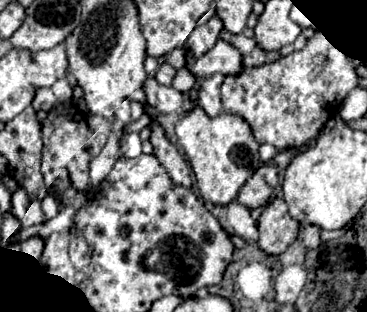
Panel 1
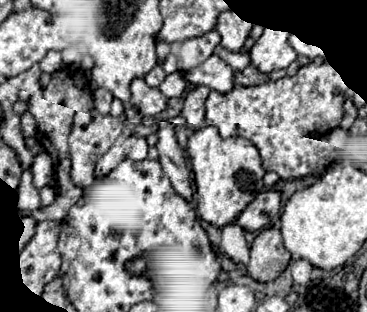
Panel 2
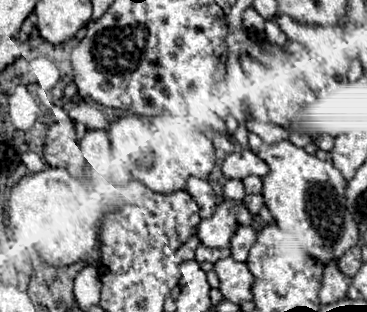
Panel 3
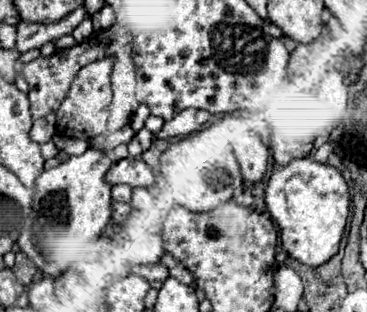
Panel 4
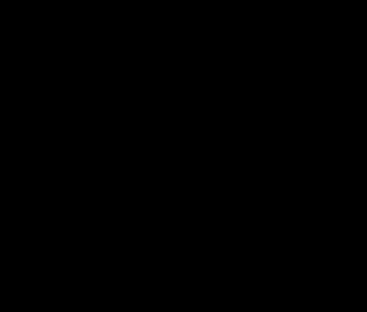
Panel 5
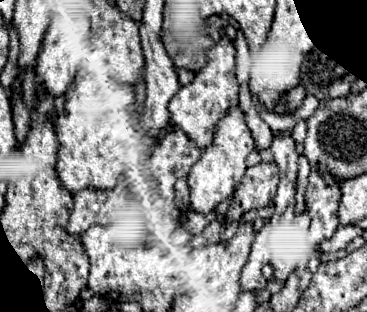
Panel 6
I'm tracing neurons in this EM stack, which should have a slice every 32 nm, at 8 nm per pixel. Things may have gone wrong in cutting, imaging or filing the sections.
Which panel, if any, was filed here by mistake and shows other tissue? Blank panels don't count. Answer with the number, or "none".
6

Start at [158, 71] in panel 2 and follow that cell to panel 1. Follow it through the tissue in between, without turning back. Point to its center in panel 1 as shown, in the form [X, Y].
[164, 74]

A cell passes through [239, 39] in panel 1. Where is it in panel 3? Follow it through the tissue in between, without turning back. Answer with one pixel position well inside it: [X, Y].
[203, 254]

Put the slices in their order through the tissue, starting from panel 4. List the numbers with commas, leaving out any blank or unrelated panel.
4, 3, 1, 2

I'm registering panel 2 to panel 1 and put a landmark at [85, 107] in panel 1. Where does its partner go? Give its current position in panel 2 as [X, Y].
[90, 76]

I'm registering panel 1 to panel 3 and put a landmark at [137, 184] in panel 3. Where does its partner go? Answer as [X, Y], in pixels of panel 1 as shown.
[258, 139]

